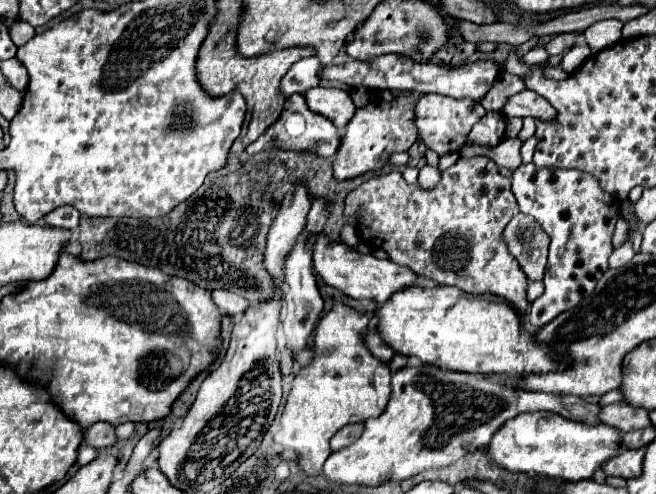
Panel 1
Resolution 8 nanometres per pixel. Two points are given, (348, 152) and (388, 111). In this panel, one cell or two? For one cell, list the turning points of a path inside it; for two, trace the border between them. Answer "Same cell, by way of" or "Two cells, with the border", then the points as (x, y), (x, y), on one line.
Same cell, by way of (369, 136)

